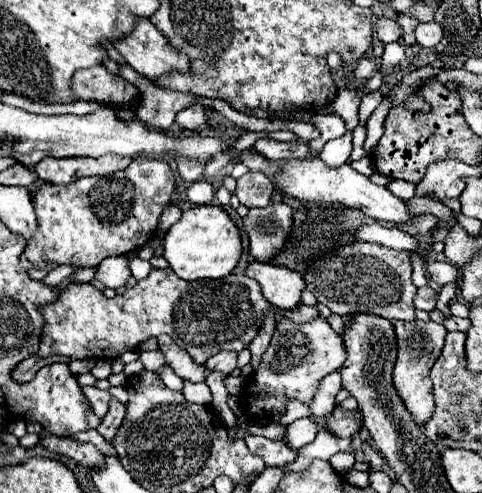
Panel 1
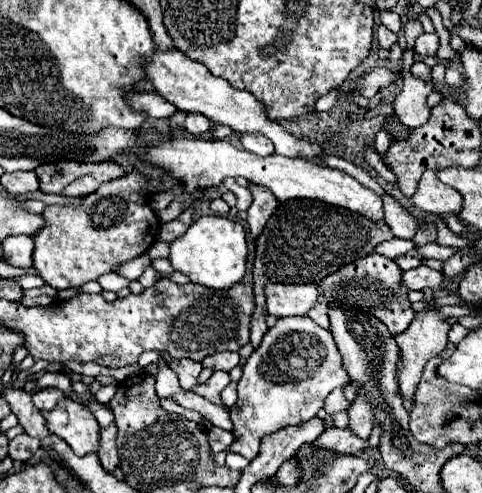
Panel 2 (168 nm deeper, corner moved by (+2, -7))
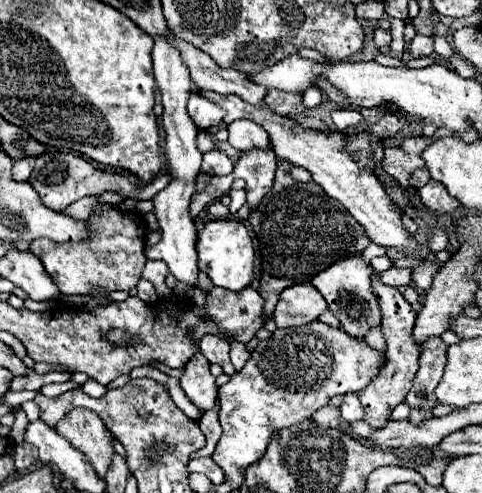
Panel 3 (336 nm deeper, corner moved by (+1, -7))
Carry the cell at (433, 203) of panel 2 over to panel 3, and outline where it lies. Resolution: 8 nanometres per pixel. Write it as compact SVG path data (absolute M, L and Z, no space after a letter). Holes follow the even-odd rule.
M429 179L421 189L419 189L419 195L423 199L423 203L427 207L431 207L433 211L439 211L439 213L451 213L459 207L457 199L453 199L445 187L433 179Z

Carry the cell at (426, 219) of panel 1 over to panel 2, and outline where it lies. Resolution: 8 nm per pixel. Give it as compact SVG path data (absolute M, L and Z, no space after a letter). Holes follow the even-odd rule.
M294 199L290 203L280 203L272 219L268 219L264 231L256 239L256 259L254 259L254 293L256 309L250 321L250 343L260 345L266 327L266 295L264 287L268 283L314 283L318 285L324 277L336 273L340 267L356 261L356 257L370 255L372 249L392 239L392 231L386 223L374 223L356 215L354 211L340 209L320 201Z

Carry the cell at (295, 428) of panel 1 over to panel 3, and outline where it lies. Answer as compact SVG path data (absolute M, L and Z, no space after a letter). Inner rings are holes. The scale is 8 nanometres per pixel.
M323 407L311 417L319 427L339 427L339 409Z

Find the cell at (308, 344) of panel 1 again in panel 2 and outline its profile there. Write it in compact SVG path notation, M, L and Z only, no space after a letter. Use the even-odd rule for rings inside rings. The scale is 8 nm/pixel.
M310 317L278 319L244 365L244 375L236 389L238 401L230 409L234 443L228 451L252 461L260 451L260 439L264 435L312 419L324 407L328 393L348 383L350 377L342 367L342 355L328 329L322 329Z

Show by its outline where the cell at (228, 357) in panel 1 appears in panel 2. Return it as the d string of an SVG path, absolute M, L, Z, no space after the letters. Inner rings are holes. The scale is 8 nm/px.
M222 351L222 353L216 353L216 355L204 357L202 365L204 365L204 367L210 367L210 369L214 369L214 371L230 371L232 367L238 365L238 359L240 359L238 353Z

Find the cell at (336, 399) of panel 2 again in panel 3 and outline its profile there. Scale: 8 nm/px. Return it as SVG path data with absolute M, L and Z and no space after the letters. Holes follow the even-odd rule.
M355 393L343 395L343 403L339 405L339 409L341 409L341 417L343 417L345 421L363 419L363 407L361 407L361 403L359 403L359 399L357 399Z

